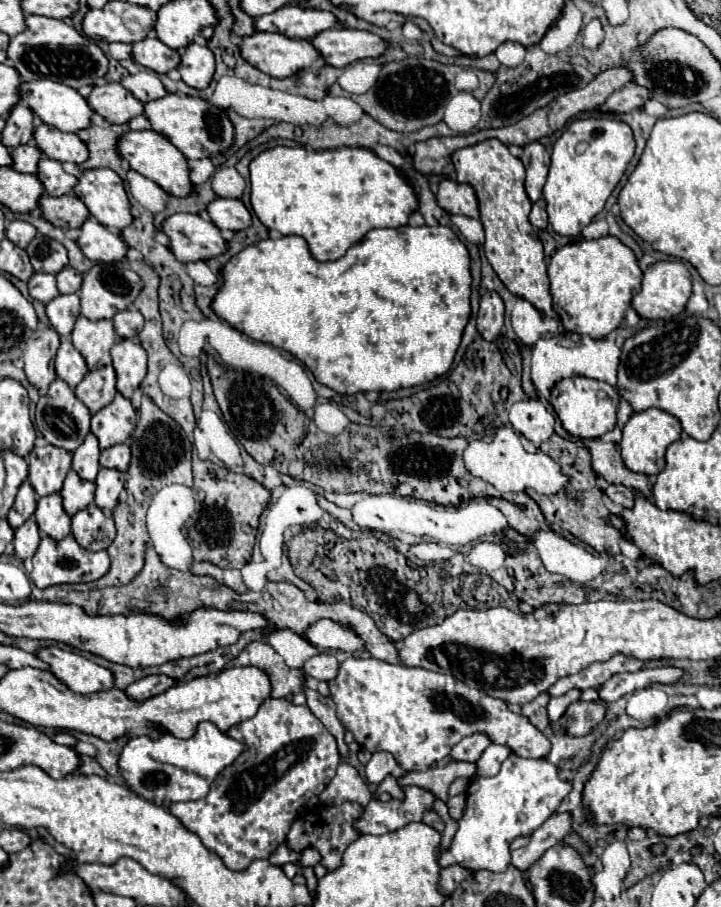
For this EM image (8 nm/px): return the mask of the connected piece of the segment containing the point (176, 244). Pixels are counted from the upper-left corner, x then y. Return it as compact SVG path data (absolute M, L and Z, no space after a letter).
M172 214L162 222L162 232L170 240L170 250L180 262L208 260L226 250L220 230L198 214Z

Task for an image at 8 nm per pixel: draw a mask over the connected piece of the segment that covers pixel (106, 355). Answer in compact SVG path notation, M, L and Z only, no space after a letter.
M80 316L72 330L72 344L84 356L86 366L96 370L100 366L112 364L110 348L116 344L118 336L114 332L112 320L88 320Z

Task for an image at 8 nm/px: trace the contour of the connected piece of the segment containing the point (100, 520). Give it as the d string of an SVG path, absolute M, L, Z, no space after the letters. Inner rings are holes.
M90 504L72 516L72 536L86 550L106 550L116 536L116 528L112 518L104 516L96 504Z

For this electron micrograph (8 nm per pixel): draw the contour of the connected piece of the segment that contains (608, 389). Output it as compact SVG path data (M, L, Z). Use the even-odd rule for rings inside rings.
M584 376L560 380L552 388L552 394L550 394L550 404L552 404L554 412L558 414L564 430L570 436L582 438L582 440L600 438L602 434L610 432L616 426L618 402L620 402L620 394L614 386L610 386L606 382L600 382L600 380L584 378Z

